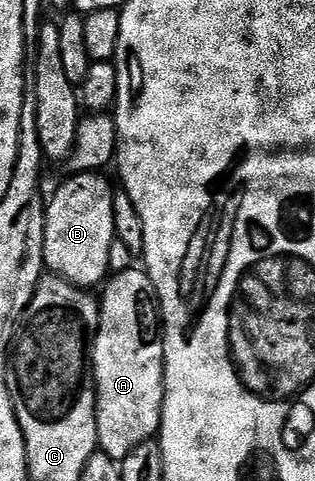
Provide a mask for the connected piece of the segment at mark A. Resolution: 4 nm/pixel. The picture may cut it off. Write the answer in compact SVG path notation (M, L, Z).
M133 267L122 271L121 273L112 273L102 292L104 297L99 298L100 303L100 326L96 332L95 338L90 350L90 364L92 367L92 376L96 382L96 422L98 423L98 449L99 452L105 453L110 459L118 463L134 451L142 443L153 440L160 432L160 420L162 419L162 407L164 406L164 334L162 332L162 318L160 316L160 307L156 300L156 288L147 272L143 268Z

